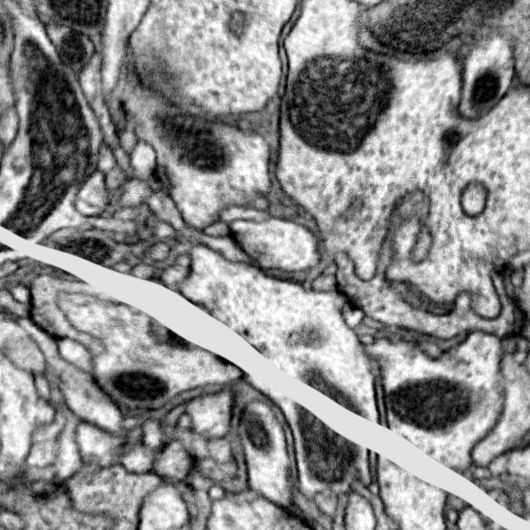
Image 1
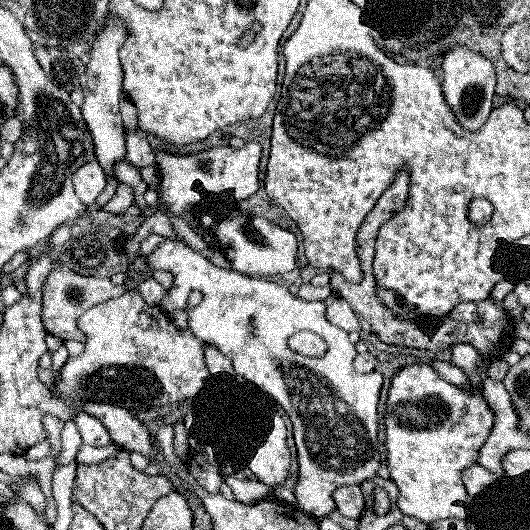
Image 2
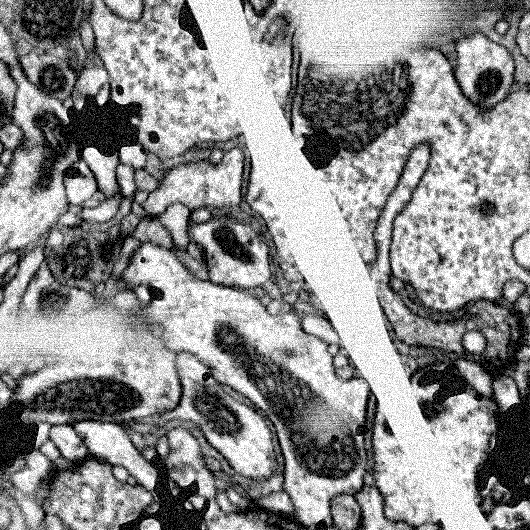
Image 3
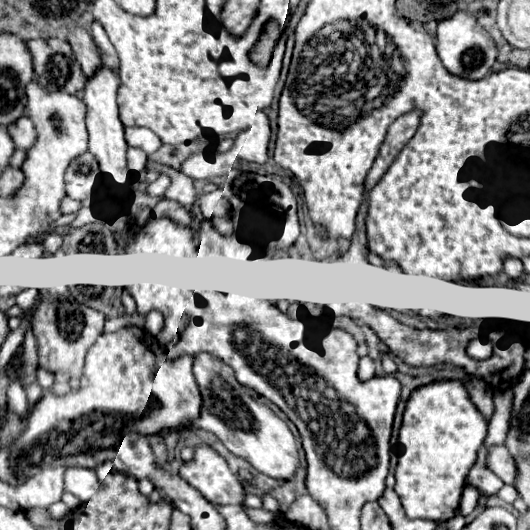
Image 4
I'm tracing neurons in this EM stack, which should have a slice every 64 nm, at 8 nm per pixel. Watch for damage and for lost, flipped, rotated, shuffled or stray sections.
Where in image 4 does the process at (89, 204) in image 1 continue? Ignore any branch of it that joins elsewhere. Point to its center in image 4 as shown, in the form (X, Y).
(82, 176)

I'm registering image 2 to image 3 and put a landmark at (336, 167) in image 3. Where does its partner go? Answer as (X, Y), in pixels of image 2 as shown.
(313, 178)

